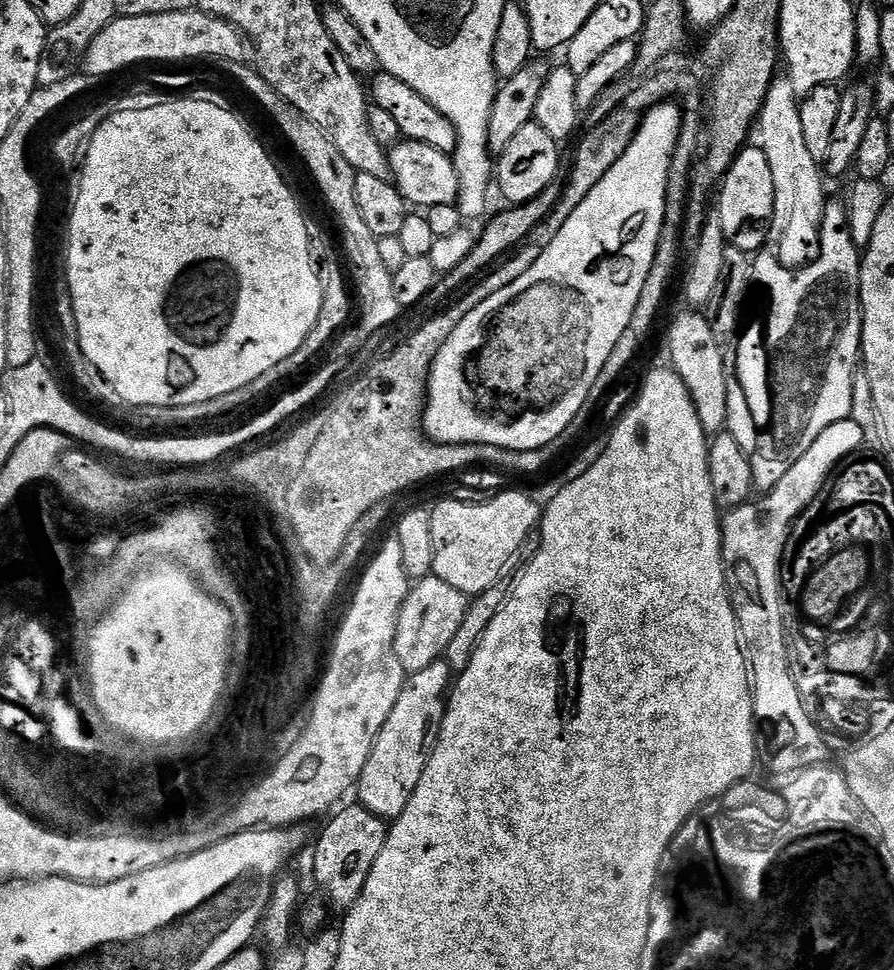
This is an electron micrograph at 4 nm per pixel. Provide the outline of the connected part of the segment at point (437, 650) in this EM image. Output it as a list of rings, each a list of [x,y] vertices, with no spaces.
[[[434,575],[425,576],[423,580],[417,580],[409,587],[396,627],[396,653],[405,673],[426,670],[426,666],[447,653],[450,642],[454,642],[454,634],[458,634],[458,628],[462,626],[469,603],[469,597]]]

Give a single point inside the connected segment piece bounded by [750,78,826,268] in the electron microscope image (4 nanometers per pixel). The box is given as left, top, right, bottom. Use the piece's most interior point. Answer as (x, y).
(799, 201)

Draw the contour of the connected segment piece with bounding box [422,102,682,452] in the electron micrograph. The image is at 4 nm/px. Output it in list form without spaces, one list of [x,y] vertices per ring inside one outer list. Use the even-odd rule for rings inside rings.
[[[660,102],[645,111],[640,121],[640,128],[636,131],[636,136],[632,139],[630,146],[622,154],[622,158],[618,158],[618,162],[614,162],[614,166],[610,166],[610,170],[606,171],[606,178],[602,178],[602,182],[598,182],[598,186],[594,186],[594,190],[590,190],[590,194],[582,198],[582,204],[570,218],[566,218],[562,230],[554,234],[550,246],[546,246],[538,262],[534,262],[534,266],[530,266],[526,274],[510,282],[510,286],[502,286],[498,294],[490,294],[486,302],[474,306],[474,310],[470,310],[466,318],[458,322],[450,338],[438,350],[432,363],[432,370],[428,374],[422,430],[429,439],[438,444],[485,444],[486,446],[502,446],[515,452],[534,451],[554,441],[554,438],[558,438],[574,422],[598,374],[602,374],[602,366],[606,366],[606,358],[614,354],[626,326],[630,326],[630,318],[634,318],[634,310],[638,306],[642,288],[646,285],[647,275],[650,274],[654,258],[660,253],[660,238],[664,234],[664,219],[668,205],[668,175],[672,169],[672,158],[676,154],[676,143],[680,137],[682,123],[681,105],[674,103],[676,102]]]

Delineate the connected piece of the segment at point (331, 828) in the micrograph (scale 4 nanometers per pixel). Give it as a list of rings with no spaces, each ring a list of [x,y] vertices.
[[[341,807],[321,830],[320,841],[316,844],[316,880],[332,895],[333,902],[341,910],[351,908],[362,894],[362,886],[366,886],[374,862],[378,862],[378,854],[382,854],[382,846],[386,846],[389,830],[389,825],[380,816],[366,807],[355,807]]]

